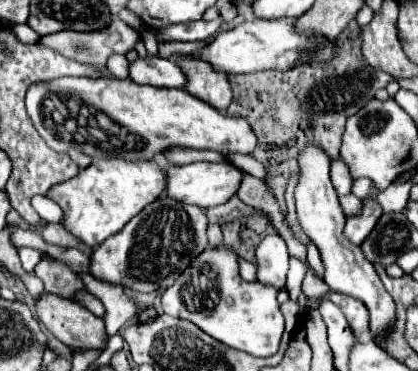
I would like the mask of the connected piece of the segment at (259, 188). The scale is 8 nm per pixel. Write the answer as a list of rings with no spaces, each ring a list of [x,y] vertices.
[[[245,174],[243,186],[239,188],[237,196],[241,202],[245,202],[247,206],[251,206],[255,210],[261,210],[269,218],[269,224],[285,240],[289,254],[295,254],[297,258],[303,258],[303,260],[307,258],[307,246],[291,230],[291,226],[287,224],[287,220],[277,204],[277,198],[273,196],[273,192],[267,188],[267,184],[263,180],[257,180],[257,178]]]

